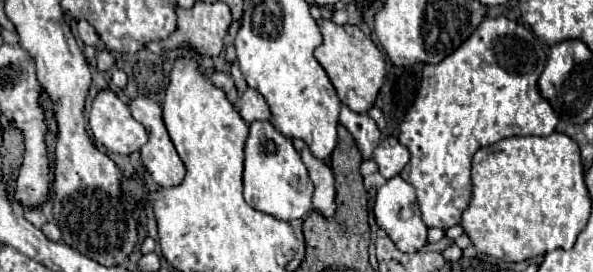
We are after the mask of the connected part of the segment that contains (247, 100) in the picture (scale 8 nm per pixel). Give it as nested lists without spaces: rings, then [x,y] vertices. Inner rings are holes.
[[[247,87],[247,91],[241,95],[241,109],[239,109],[241,117],[245,123],[253,123],[253,121],[267,121],[271,117],[269,113],[269,105],[263,99],[263,95],[251,87]]]

